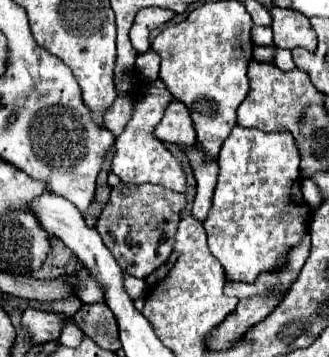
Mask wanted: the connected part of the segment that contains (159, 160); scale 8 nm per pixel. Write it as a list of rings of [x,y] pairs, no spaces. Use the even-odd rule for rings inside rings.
[[[156,80],[152,84],[146,84],[142,88],[140,98],[134,102],[134,112],[132,118],[128,120],[124,132],[116,138],[116,156],[112,162],[112,172],[128,184],[160,184],[164,188],[170,188],[174,192],[186,192],[186,174],[182,168],[182,162],[172,156],[172,152],[164,146],[162,140],[158,140],[154,136],[154,128],[158,126],[158,122],[164,116],[164,110],[168,108],[168,104],[172,102],[172,94],[168,92],[168,88]]]

